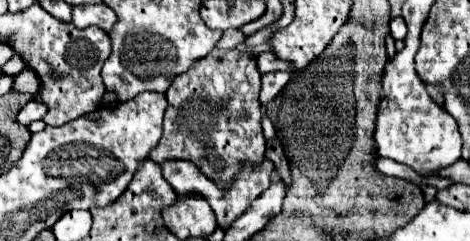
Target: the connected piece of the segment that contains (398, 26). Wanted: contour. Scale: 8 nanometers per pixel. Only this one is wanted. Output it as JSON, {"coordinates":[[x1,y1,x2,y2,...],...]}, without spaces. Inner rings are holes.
{"coordinates":[[401,16,393,18,391,24,389,24,389,28,391,28,391,34,393,34,395,40,403,40,405,34,407,34,407,24,405,24,405,20]]}

